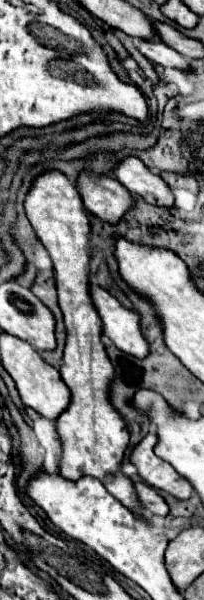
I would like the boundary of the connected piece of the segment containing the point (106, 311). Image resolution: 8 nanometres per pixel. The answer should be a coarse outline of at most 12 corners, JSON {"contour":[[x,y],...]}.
{"contour":[[91,284],[103,334],[123,352],[143,358],[149,346],[139,316]]}

